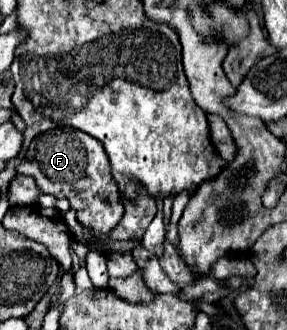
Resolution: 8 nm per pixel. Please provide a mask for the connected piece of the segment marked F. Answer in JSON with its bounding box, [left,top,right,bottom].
[16,127,140,253]

